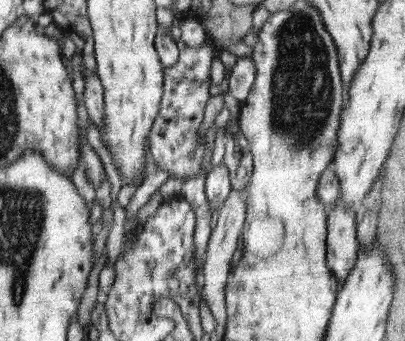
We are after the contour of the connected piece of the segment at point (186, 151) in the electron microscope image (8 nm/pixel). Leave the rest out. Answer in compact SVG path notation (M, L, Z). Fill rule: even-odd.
M212 41L205 43L201 48L185 47L181 50L177 63L164 69L163 98L161 98L161 110L153 123L148 140L150 151L154 160L159 165L159 170L169 173L173 178L185 178L181 186L180 198L185 199L196 214L194 228L194 245L196 246L196 265L198 271L202 270L202 262L211 236L212 210L206 195L205 182L207 169L201 169L201 158L205 154L206 141L197 141L197 129L204 119L205 107L208 99L214 93L212 84L212 61L216 59L218 46Z

